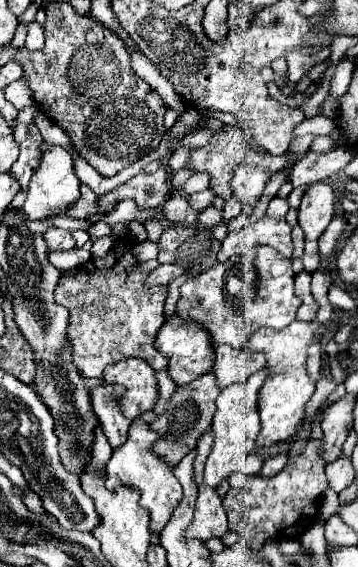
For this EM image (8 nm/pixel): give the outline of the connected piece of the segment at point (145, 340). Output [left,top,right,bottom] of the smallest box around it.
[55,243,169,379]

